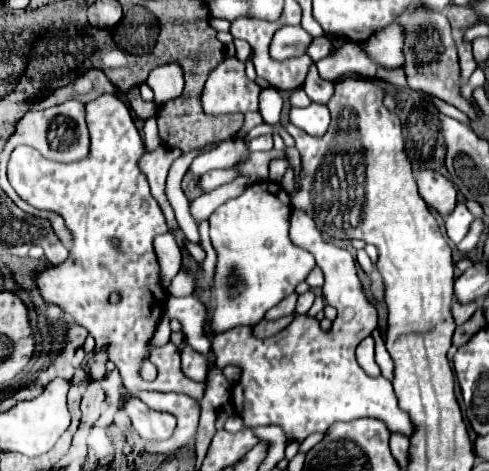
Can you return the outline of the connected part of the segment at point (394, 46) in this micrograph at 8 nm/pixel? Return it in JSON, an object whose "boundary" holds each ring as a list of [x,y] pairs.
{"boundary":[[[397,24],[387,26],[365,42],[365,52],[385,68],[403,68],[403,40],[403,28],[399,28]]]}

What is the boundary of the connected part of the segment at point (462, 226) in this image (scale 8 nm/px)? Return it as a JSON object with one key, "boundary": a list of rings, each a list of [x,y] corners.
{"boundary":[[[461,202],[457,203],[455,210],[445,218],[447,236],[451,238],[455,244],[459,244],[459,242],[465,238],[465,234],[469,232],[471,222],[473,222],[473,216],[471,216],[471,212],[467,210],[467,206],[461,204]]]}

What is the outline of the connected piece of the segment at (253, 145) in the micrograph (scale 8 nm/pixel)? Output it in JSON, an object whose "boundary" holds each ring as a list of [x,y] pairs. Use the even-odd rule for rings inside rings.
{"boundary":[[[267,134],[267,136],[253,138],[253,140],[249,142],[249,148],[251,148],[253,152],[257,152],[257,150],[271,150],[271,148],[273,148],[273,136]]]}

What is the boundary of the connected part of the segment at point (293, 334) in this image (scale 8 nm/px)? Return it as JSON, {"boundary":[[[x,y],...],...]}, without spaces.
{"boundary":[[[293,210],[291,240],[315,256],[317,266],[325,274],[323,294],[327,302],[341,312],[329,332],[319,328],[317,318],[295,316],[287,328],[263,340],[251,336],[251,326],[235,326],[213,336],[211,346],[219,356],[217,366],[235,364],[243,368],[239,382],[235,382],[231,390],[235,412],[249,428],[267,424],[281,426],[289,440],[305,440],[313,432],[327,432],[333,422],[351,422],[355,418],[381,420],[389,432],[411,438],[415,424],[407,412],[397,406],[391,382],[367,376],[355,360],[355,348],[377,327],[378,313],[363,294],[353,256],[343,248],[327,244],[305,210]]]}

